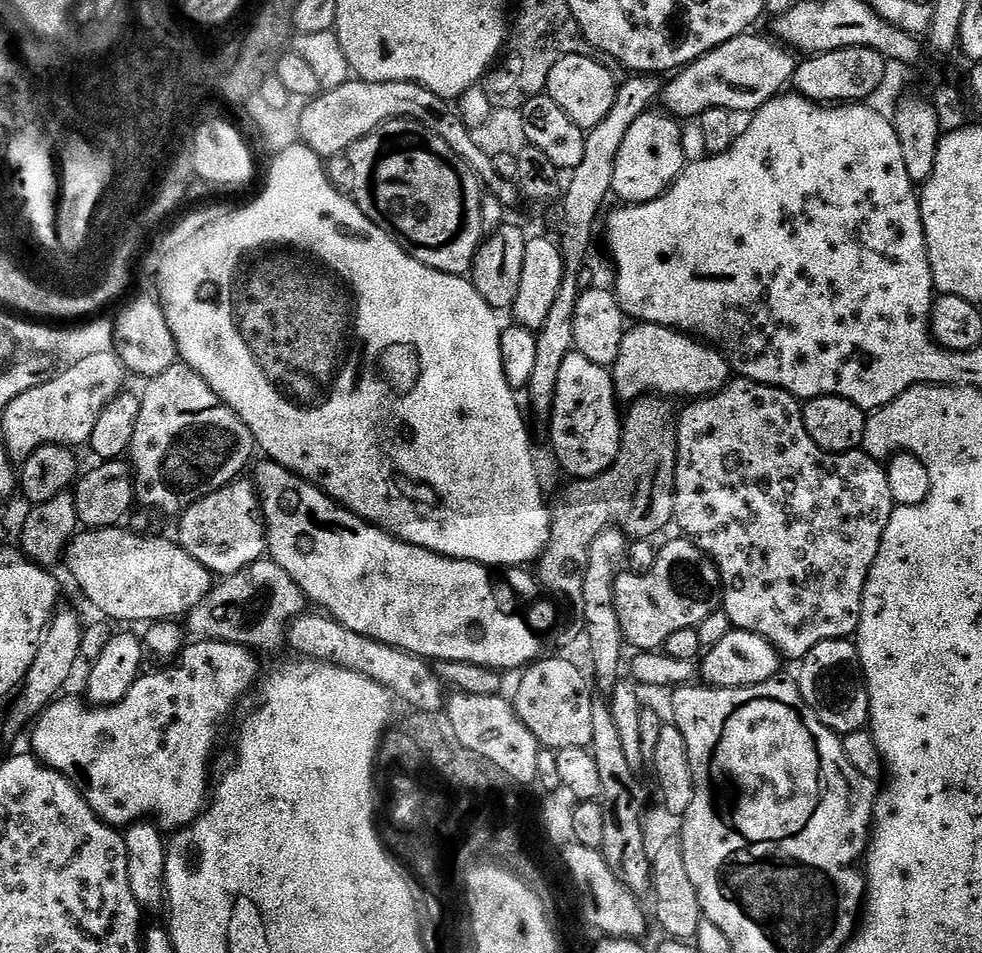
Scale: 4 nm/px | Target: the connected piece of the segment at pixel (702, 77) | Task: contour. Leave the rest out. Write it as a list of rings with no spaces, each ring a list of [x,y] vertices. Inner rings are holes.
[[[752,35],[736,36],[730,42],[710,50],[693,64],[679,69],[669,79],[673,80],[663,85],[663,107],[676,118],[699,118],[711,108],[725,108],[733,114],[751,114],[781,95],[791,85],[797,57],[785,45],[767,35]]]

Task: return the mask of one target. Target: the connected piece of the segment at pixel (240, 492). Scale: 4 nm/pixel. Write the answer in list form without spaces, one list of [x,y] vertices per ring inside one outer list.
[[[237,478],[225,488],[214,490],[206,494],[198,502],[194,502],[179,517],[180,520],[180,540],[179,547],[190,554],[206,570],[217,577],[232,576],[238,570],[250,566],[254,562],[262,559],[266,552],[266,533],[264,521],[260,511],[260,497],[256,495],[256,485],[251,479]]]

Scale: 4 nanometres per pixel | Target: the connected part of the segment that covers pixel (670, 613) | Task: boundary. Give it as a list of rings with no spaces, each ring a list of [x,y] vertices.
[[[687,538],[660,544],[654,566],[645,572],[621,571],[616,578],[612,602],[620,619],[624,639],[636,650],[663,649],[666,638],[677,630],[697,629],[710,614],[721,611],[722,585],[716,564]]]

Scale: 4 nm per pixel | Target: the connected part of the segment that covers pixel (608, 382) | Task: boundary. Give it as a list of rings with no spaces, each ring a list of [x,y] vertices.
[[[572,351],[562,362],[562,370],[558,373],[558,390],[554,394],[552,407],[552,452],[556,460],[569,472],[569,477],[588,480],[591,476],[602,474],[610,468],[620,453],[620,430],[622,427],[622,412],[618,407],[615,384],[611,371],[598,362],[590,362],[577,351]]]

